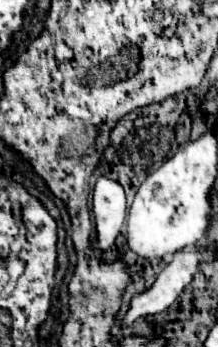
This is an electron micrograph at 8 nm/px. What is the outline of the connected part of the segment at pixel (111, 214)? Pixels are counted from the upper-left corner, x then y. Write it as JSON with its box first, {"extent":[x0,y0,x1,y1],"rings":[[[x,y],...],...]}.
{"extent":[93,177,125,251],"rings":[[[99,177],[93,189],[93,217],[99,251],[105,251],[115,243],[115,237],[125,221],[125,211],[123,187],[109,177]]]}

